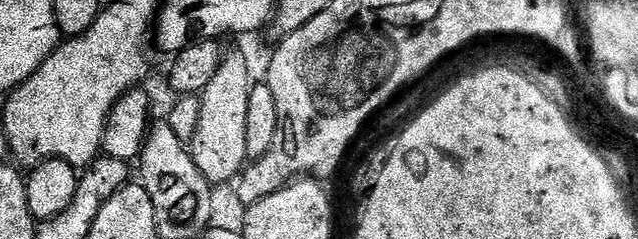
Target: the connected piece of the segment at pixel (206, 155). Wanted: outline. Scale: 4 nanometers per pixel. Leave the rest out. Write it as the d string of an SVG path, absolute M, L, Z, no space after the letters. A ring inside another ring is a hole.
M233 51L222 58L211 81L207 81L205 88L199 92L199 129L195 129L195 137L188 140L187 150L199 172L212 185L232 184L246 166L247 97L250 86L249 63L239 52Z

